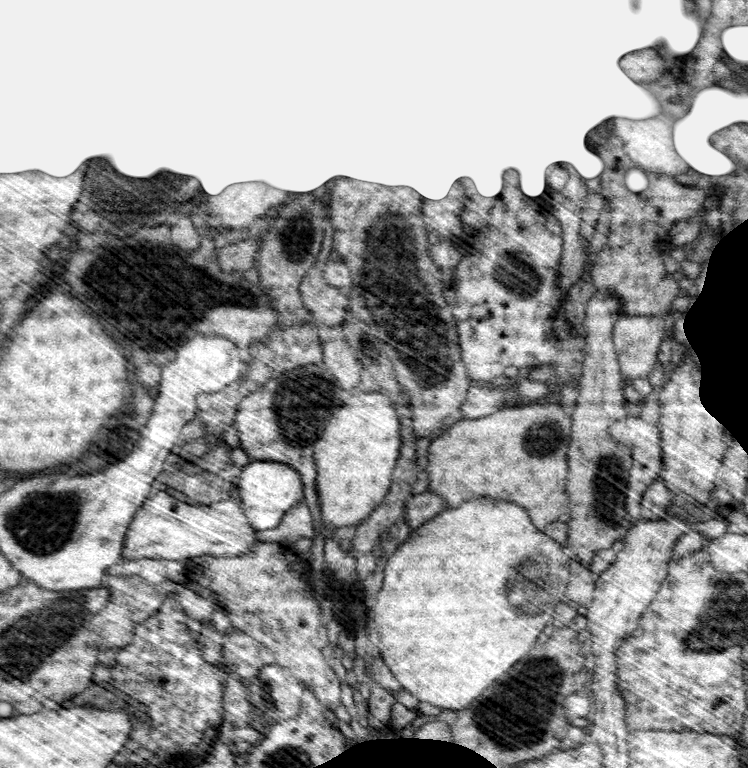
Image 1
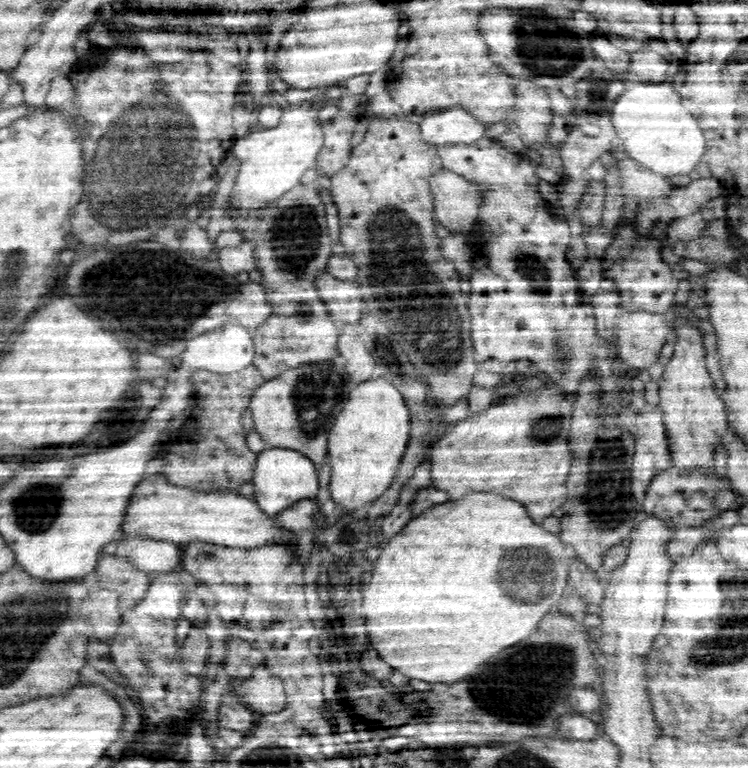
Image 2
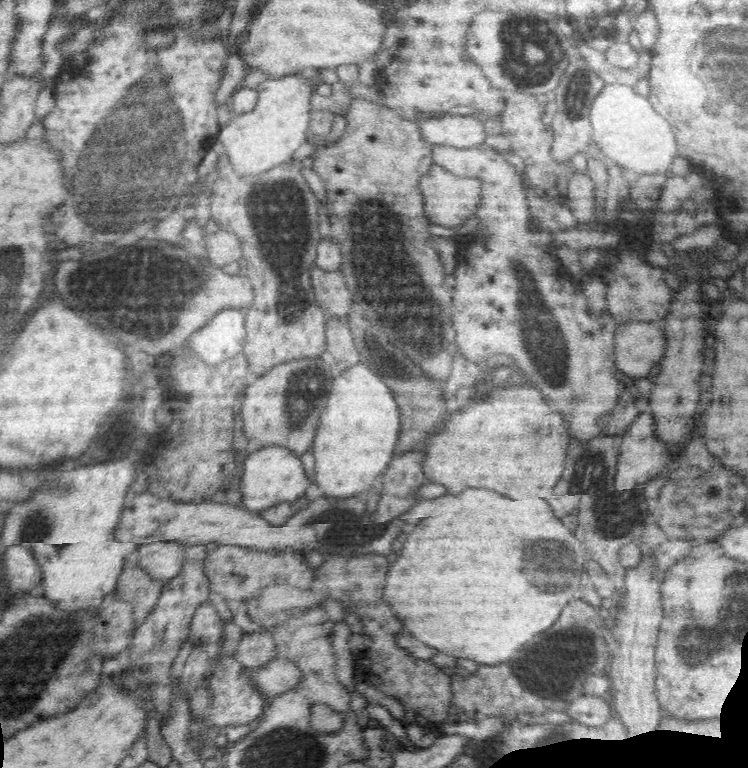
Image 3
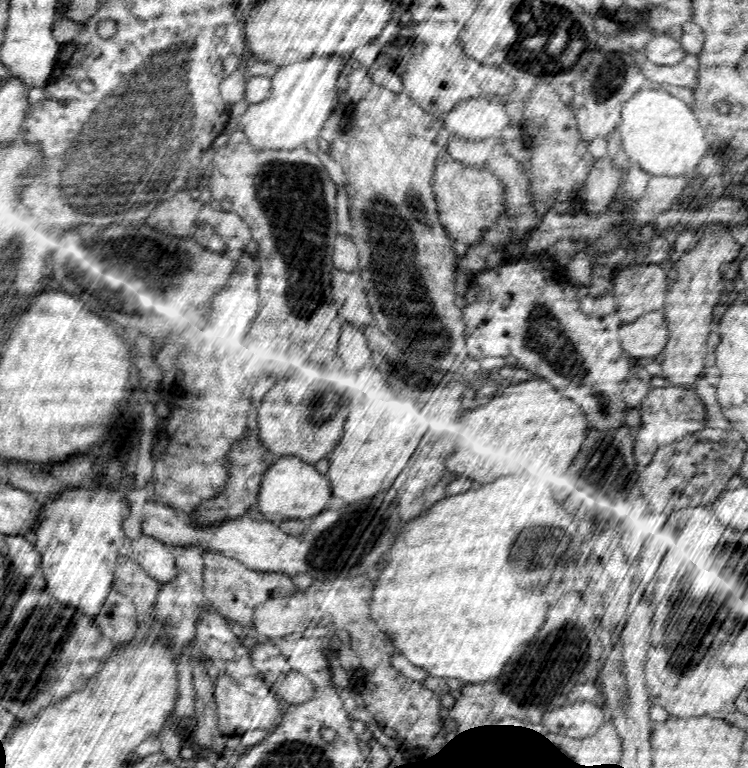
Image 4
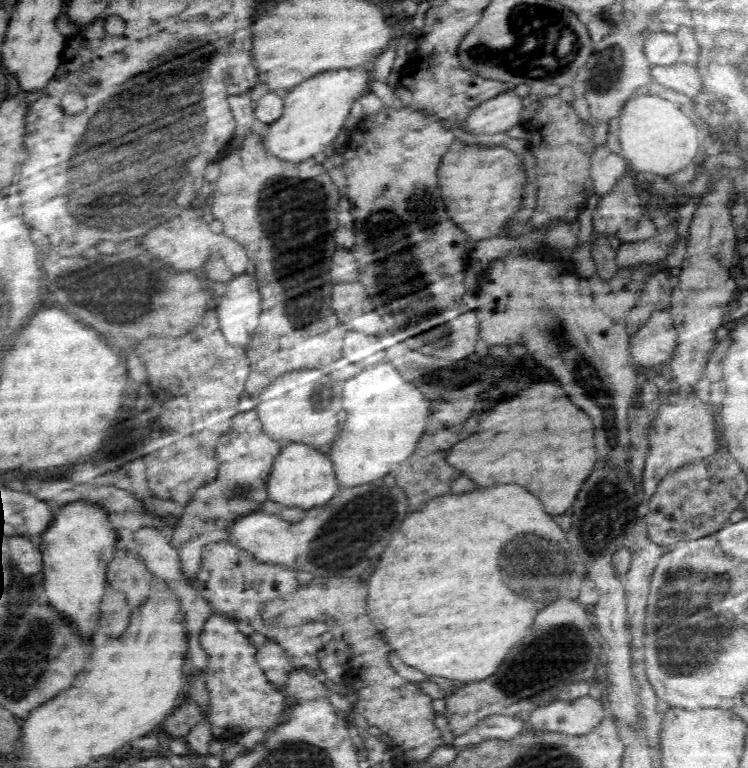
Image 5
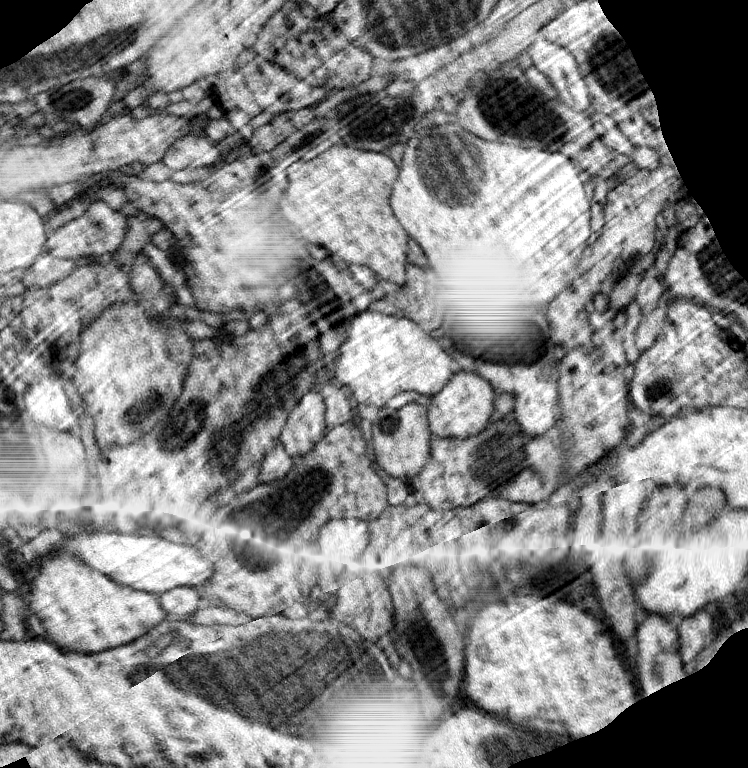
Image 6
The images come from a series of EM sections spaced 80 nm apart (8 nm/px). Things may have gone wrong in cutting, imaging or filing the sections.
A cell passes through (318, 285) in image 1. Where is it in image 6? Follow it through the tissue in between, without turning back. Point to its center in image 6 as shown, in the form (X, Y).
(305, 426)

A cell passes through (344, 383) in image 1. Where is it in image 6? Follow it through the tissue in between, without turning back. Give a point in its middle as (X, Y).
(337, 409)

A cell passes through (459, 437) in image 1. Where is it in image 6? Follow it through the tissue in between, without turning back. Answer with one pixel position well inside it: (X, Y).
(340, 205)

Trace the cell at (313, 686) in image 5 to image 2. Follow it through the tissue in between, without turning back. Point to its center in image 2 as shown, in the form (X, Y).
(263, 693)

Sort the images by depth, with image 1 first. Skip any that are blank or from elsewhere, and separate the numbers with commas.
1, 2, 3, 4, 5, 6

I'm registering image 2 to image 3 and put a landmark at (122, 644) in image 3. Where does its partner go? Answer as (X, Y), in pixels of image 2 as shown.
(109, 628)

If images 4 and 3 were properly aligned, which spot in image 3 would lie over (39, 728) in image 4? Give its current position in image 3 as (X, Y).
(25, 745)

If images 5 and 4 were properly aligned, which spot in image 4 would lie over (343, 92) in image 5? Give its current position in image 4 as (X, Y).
(332, 72)

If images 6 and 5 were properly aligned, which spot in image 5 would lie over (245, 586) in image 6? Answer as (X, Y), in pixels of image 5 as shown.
(256, 167)

